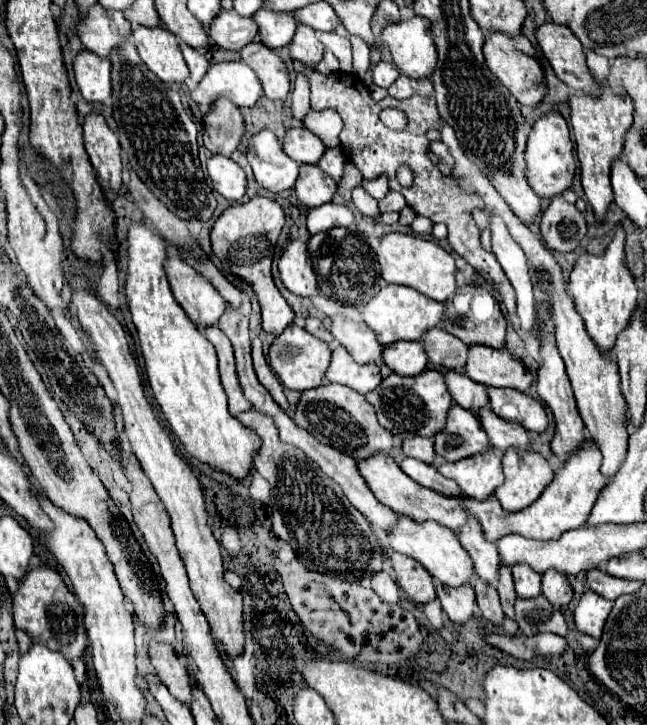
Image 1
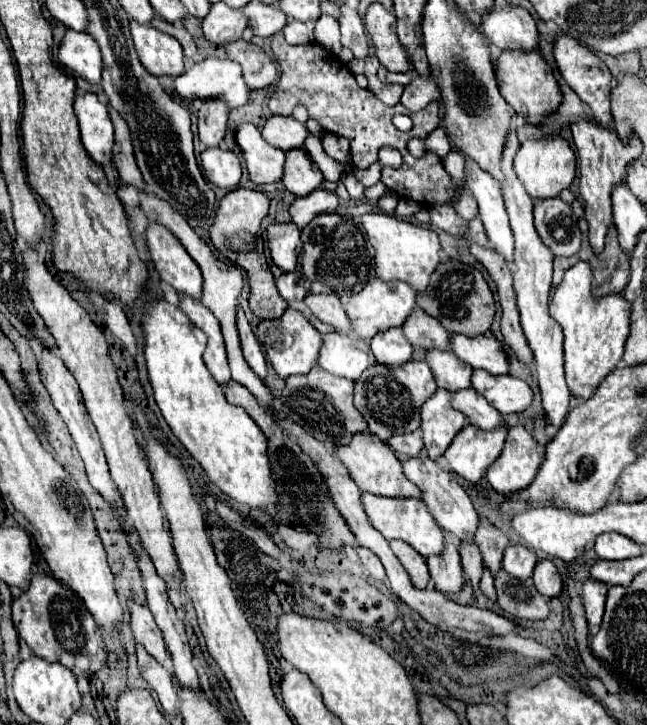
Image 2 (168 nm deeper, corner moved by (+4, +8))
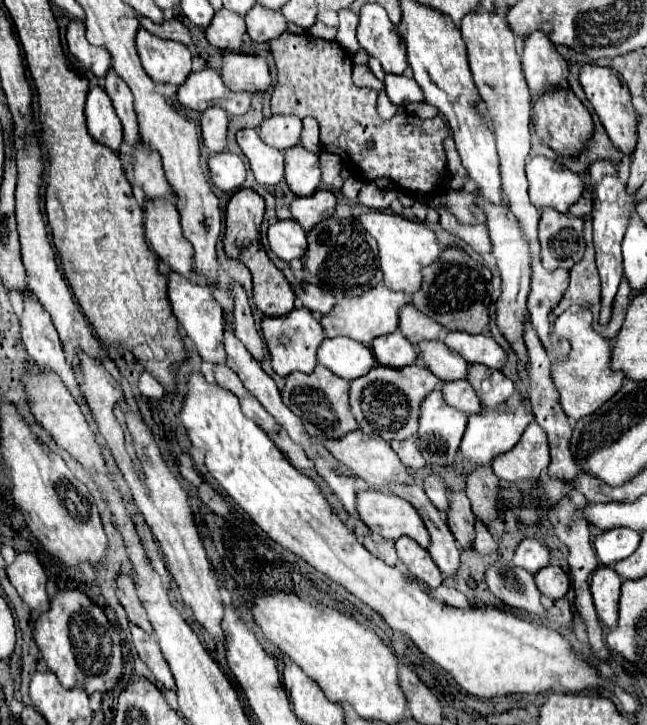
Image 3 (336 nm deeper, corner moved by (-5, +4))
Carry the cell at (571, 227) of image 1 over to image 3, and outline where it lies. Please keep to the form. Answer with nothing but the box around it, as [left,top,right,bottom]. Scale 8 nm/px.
[538,209,584,271]

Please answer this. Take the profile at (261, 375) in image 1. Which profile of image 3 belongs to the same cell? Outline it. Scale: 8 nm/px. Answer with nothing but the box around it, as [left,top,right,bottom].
[228,281,262,361]

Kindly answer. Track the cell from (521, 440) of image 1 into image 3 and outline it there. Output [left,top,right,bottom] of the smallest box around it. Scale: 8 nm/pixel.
[442,379,482,413]

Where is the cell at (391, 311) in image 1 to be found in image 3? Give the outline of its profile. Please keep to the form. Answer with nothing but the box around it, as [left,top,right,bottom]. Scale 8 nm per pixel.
[322,285,410,345]

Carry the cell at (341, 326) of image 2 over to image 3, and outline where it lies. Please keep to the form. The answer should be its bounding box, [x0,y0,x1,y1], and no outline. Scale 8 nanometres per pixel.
[294,281,336,315]

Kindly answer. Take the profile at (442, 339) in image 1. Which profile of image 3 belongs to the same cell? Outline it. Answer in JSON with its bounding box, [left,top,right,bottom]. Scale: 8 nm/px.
[398,303,442,345]

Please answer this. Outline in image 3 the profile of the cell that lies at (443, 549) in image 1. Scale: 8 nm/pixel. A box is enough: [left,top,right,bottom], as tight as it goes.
[356,489,430,547]

